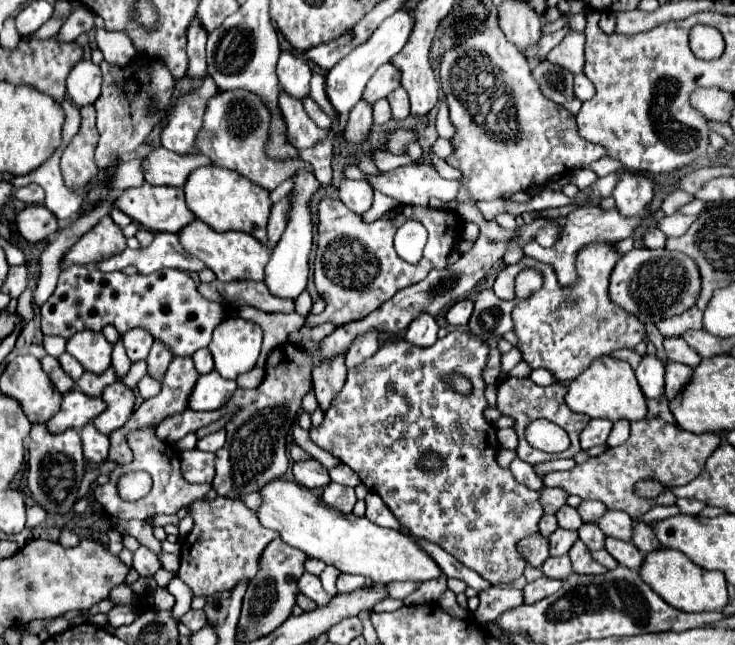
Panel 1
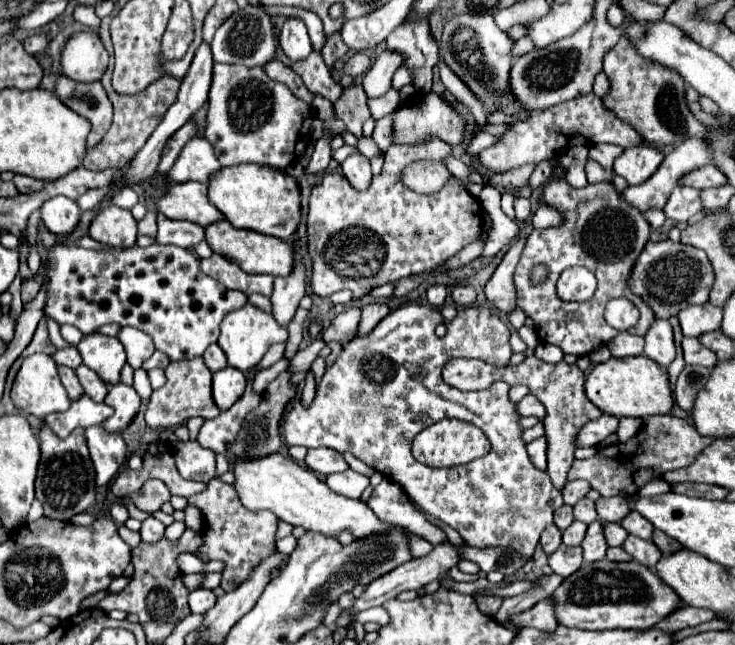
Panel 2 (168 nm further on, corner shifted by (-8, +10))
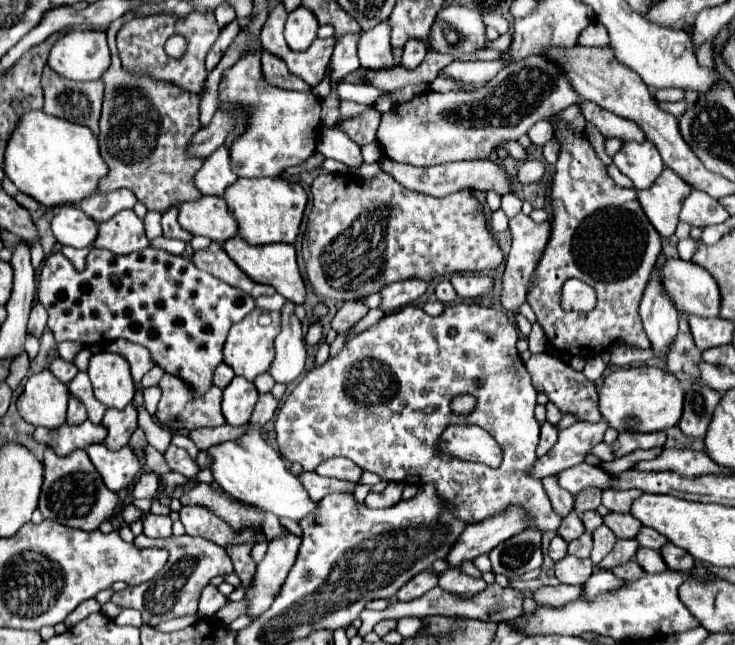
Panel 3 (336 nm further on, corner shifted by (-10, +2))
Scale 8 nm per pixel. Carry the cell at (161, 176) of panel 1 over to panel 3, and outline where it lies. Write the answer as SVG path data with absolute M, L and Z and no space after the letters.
M220 146L208 158L204 158L202 168L194 174L194 184L202 194L222 196L224 190L236 182L236 174L230 168L228 148Z

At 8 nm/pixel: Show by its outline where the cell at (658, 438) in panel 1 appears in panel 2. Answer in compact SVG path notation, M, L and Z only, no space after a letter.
M670 414L664 416L650 416L644 422L644 428L628 442L628 444L614 444L600 448L596 456L588 460L574 460L572 468L568 472L568 480L584 478L592 484L594 490L598 490L602 496L634 496L650 478L662 476L666 470L676 470L692 464L692 460L710 444L708 436L698 434L698 430L682 420L674 418Z

